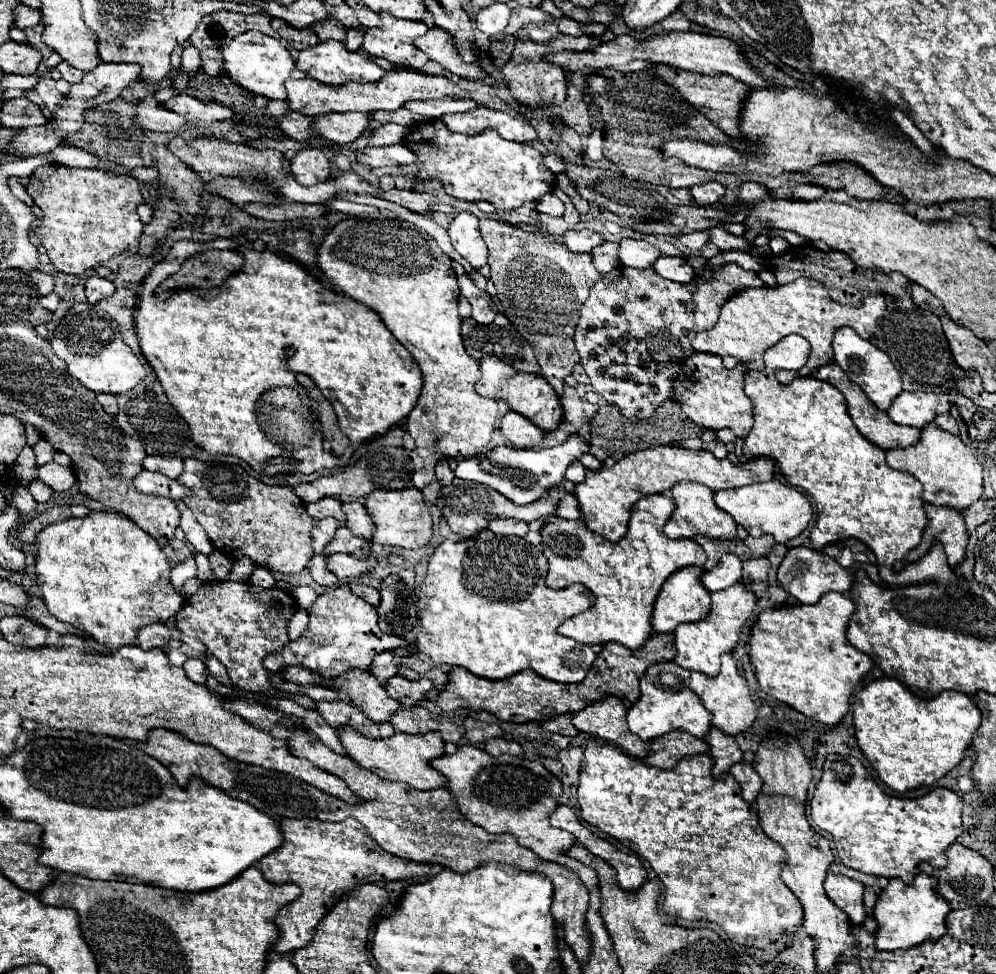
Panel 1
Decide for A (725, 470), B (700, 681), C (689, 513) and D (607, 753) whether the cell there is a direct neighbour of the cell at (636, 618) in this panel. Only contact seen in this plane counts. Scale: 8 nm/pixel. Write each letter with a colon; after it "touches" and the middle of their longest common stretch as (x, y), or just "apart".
A: touches (628, 520)
B: apart
C: touches (668, 518)
D: apart

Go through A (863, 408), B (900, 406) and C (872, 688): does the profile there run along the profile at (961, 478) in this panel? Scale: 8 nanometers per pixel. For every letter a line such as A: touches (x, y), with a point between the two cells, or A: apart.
A: touches (908, 446)
B: touches (927, 423)
C: apart

